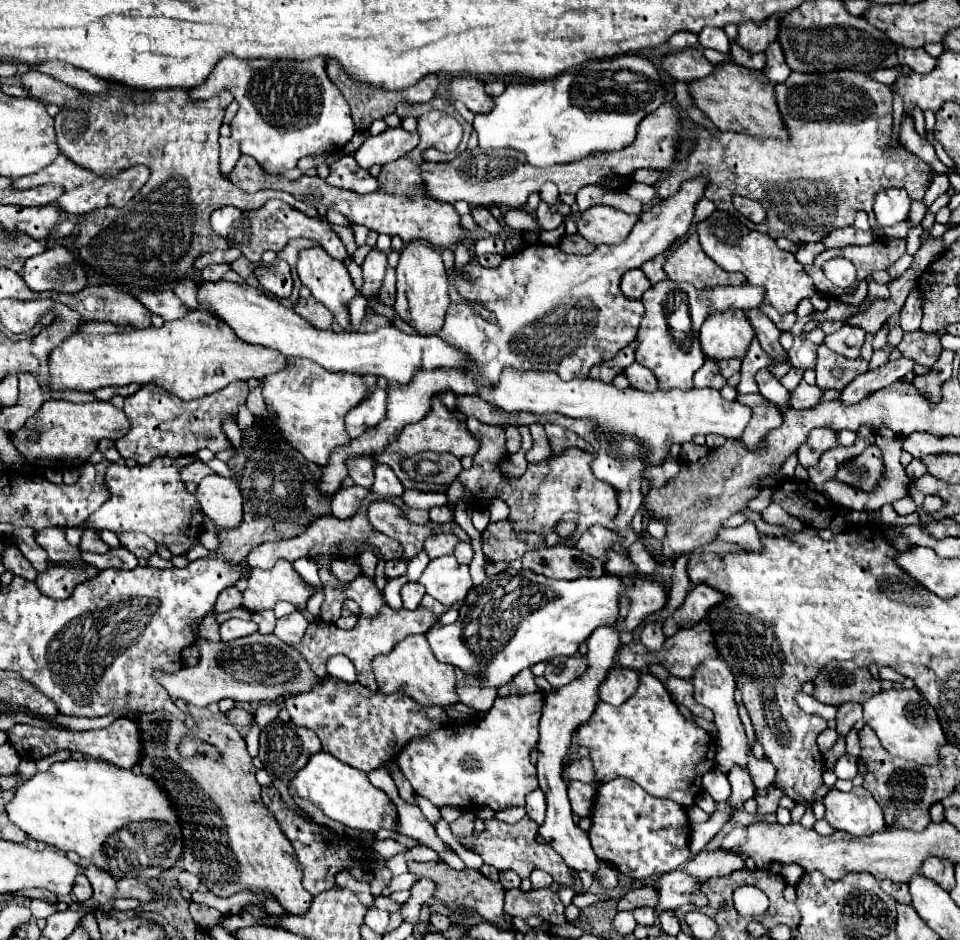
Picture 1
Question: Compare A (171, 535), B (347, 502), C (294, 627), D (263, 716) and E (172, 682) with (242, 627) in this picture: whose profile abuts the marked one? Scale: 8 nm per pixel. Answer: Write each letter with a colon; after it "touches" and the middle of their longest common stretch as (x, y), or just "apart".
A: apart
B: apart
C: apart
D: apart
E: touches (239, 637)

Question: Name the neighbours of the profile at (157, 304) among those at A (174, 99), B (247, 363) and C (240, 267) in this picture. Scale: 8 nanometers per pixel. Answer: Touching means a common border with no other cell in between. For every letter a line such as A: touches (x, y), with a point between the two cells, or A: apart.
A: touches (155, 291)
B: touches (178, 318)
C: apart

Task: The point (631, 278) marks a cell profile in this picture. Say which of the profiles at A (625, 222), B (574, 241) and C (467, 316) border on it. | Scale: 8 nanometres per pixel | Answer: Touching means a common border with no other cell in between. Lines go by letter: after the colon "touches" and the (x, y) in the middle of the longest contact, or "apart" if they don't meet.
A: apart
B: apart
C: touches (620, 285)

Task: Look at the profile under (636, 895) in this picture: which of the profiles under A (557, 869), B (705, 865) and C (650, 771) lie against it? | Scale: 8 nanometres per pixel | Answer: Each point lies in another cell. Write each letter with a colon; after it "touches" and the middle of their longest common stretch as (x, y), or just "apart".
A: apart
B: apart
C: apart

